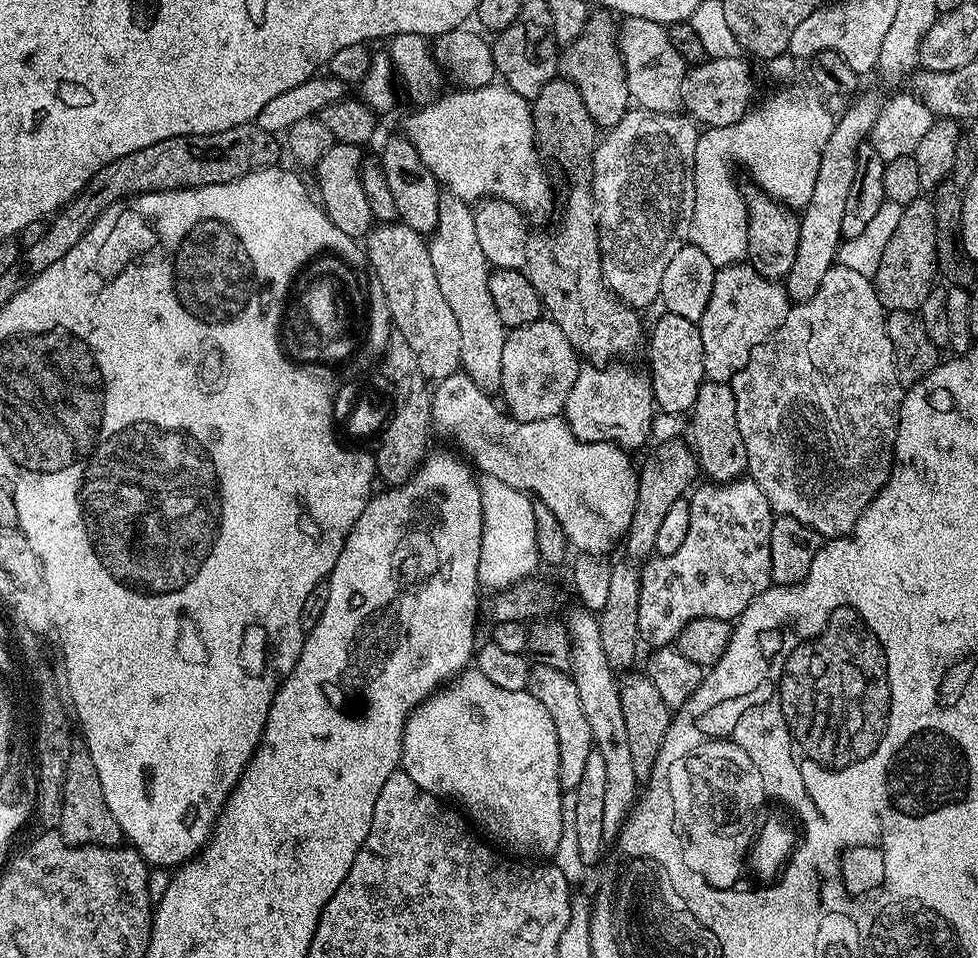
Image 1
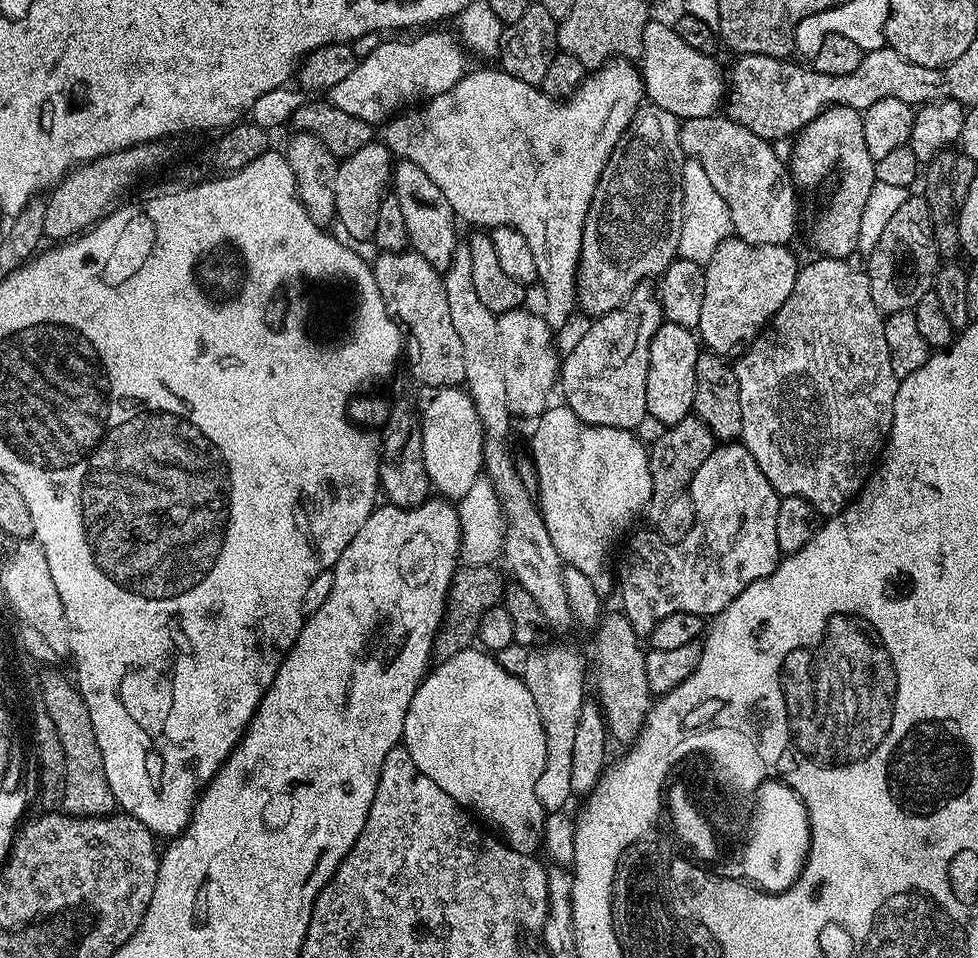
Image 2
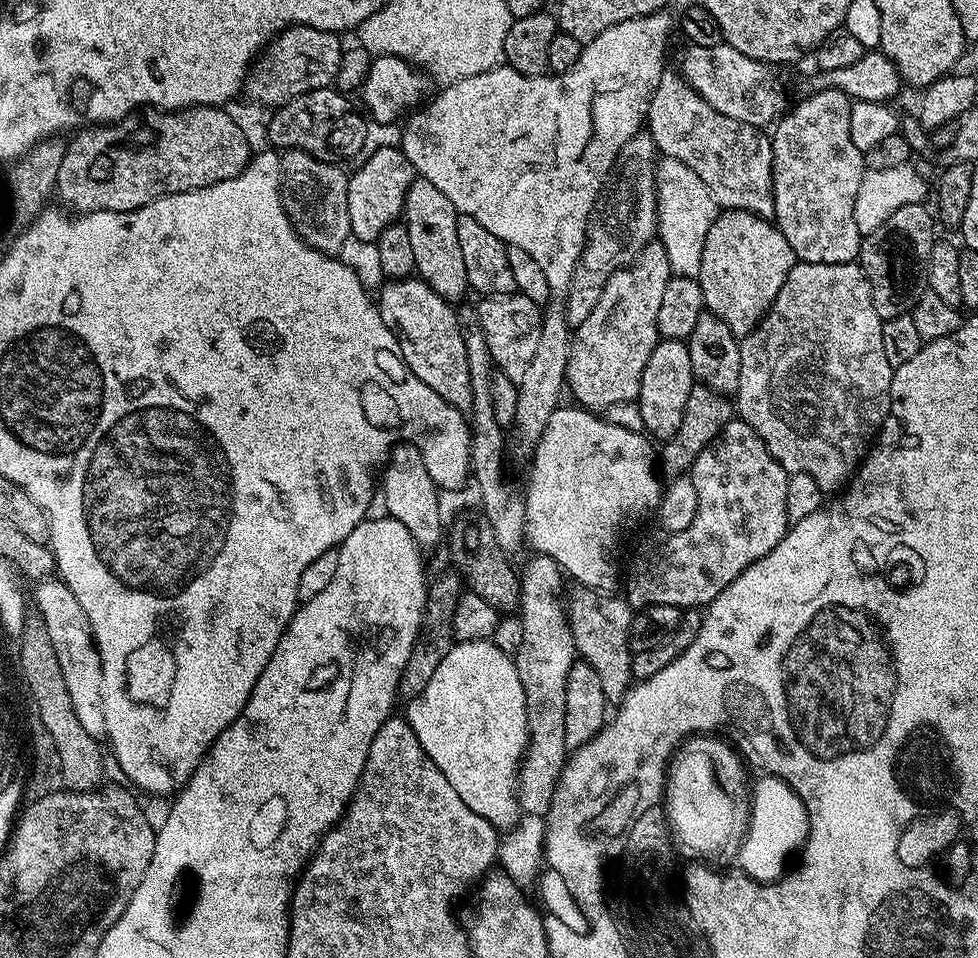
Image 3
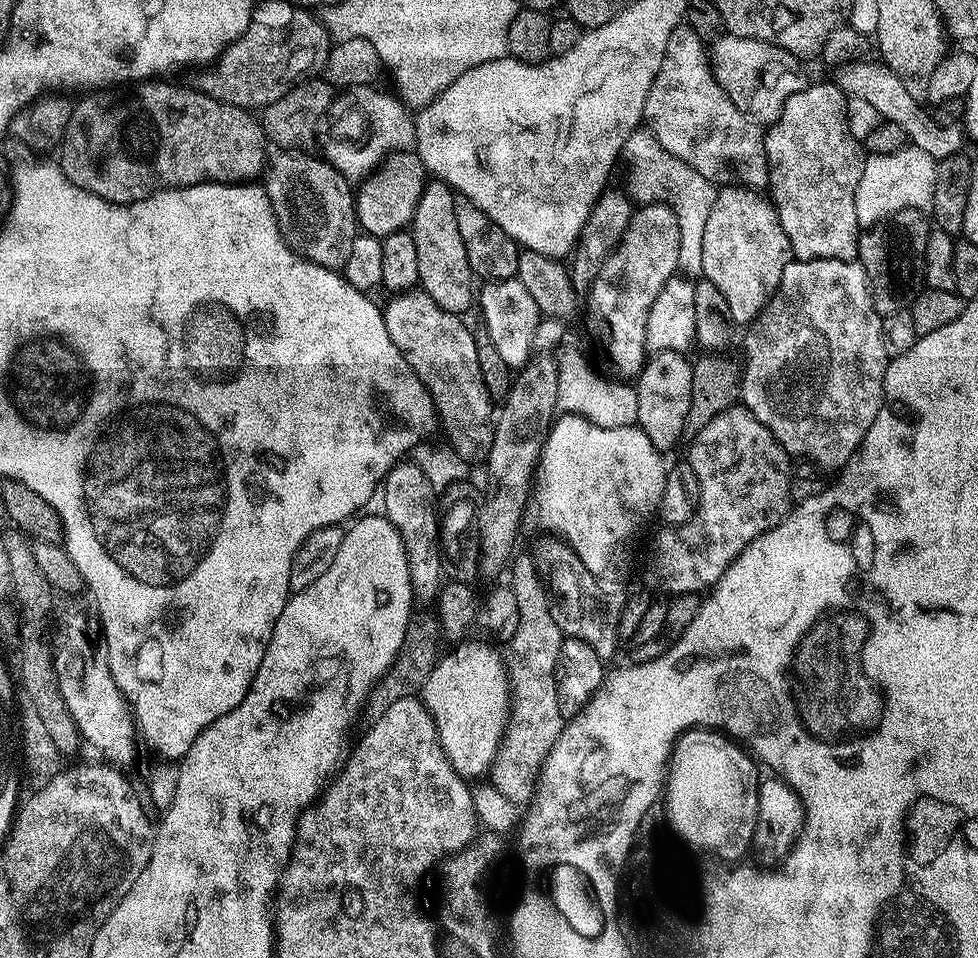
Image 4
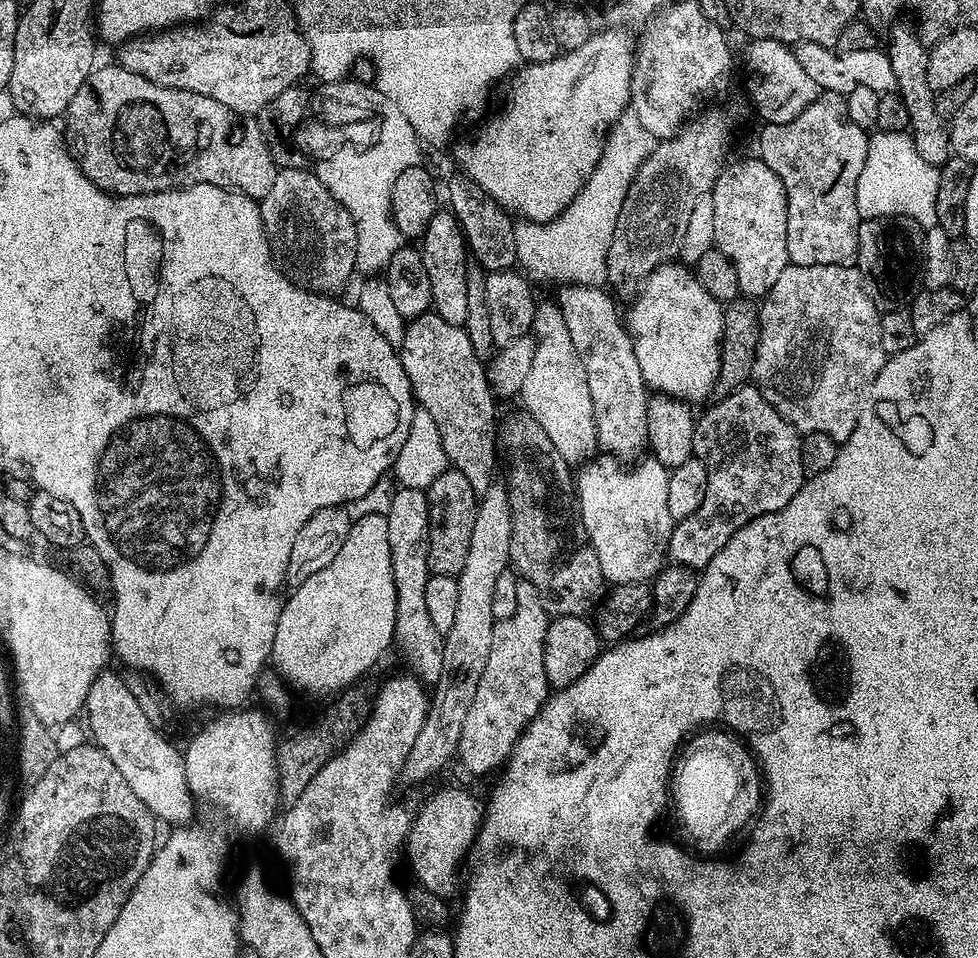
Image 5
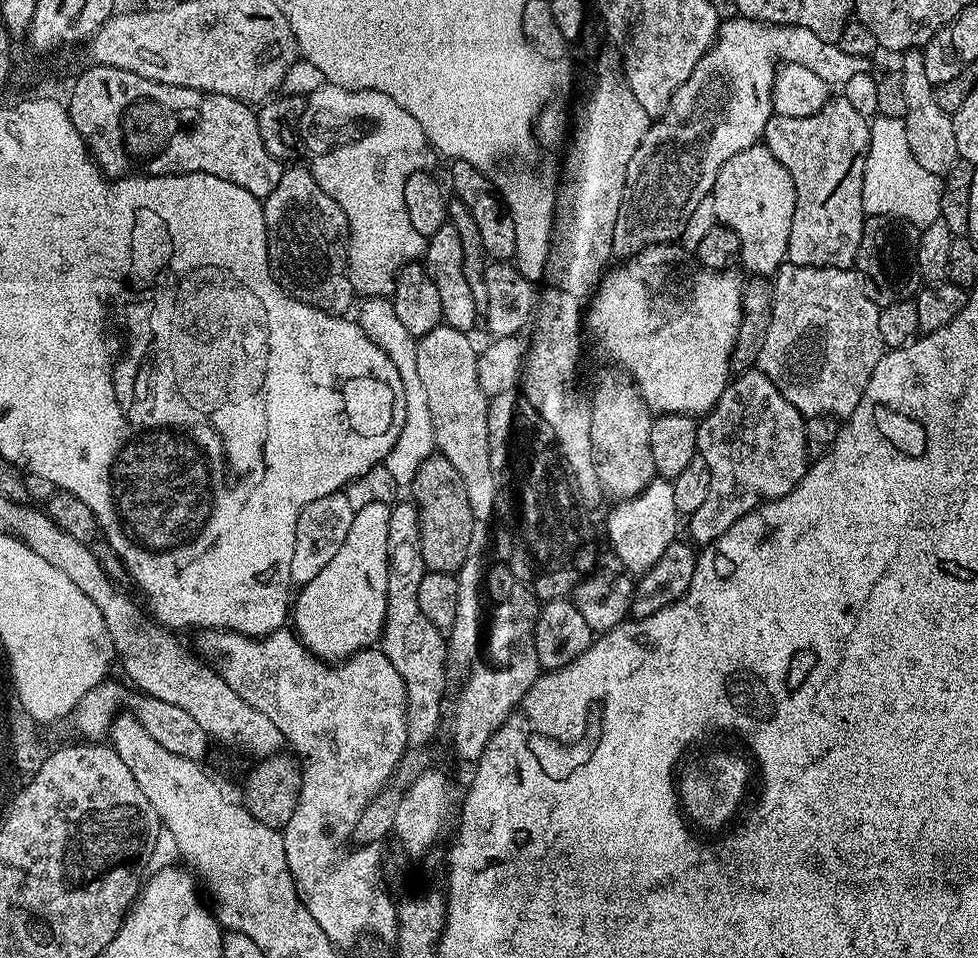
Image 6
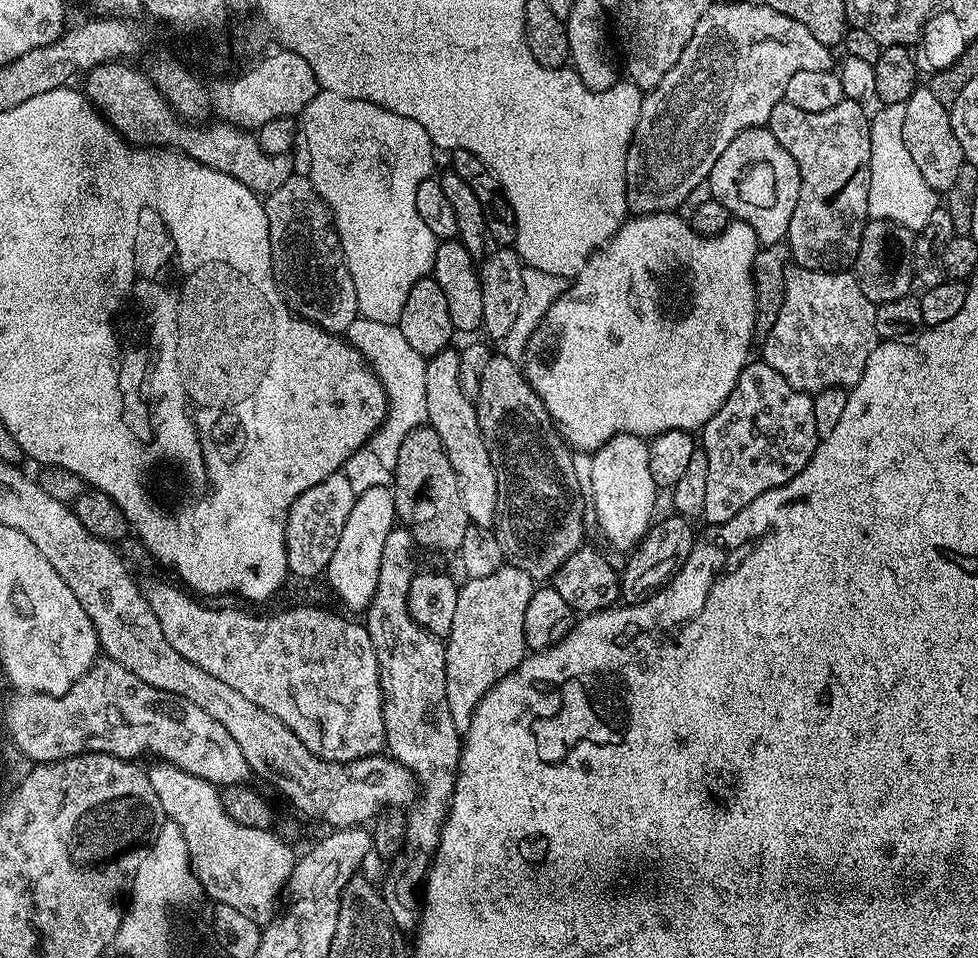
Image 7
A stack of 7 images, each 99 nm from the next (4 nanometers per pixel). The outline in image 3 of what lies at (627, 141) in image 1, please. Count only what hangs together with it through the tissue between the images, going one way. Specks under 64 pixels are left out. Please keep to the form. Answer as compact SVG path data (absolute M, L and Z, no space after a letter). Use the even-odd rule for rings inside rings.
M647 131L636 133L616 159L610 179L598 201L598 207L588 222L588 238L584 241L584 249L576 263L574 278L570 282L570 290L563 297L564 321L569 329L574 330L586 318L590 318L590 310L598 306L598 298L606 286L608 279L619 268L635 260L638 253L646 245L653 243L658 232L658 213L656 211L656 165L658 149Z

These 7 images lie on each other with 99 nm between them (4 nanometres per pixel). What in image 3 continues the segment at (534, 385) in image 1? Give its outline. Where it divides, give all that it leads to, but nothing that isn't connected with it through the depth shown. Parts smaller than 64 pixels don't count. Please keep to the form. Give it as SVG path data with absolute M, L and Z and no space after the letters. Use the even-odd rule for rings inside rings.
M520 292L485 295L480 304L479 331L484 333L486 346L492 355L493 365L502 374L506 374L515 382L526 374L526 366L530 366L530 358L534 358L534 350L538 350L538 338L542 323L541 305L535 304Z

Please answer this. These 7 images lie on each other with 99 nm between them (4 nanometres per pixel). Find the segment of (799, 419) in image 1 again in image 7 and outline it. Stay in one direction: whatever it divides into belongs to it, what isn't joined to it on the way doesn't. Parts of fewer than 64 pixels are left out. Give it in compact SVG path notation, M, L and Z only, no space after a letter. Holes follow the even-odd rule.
M789 266L786 270L786 298L782 302L782 311L778 313L778 318L774 322L774 330L770 330L770 334L762 342L762 348L764 348L763 363L778 370L778 374L782 374L786 378L786 382L790 382L790 386L794 386L800 392L815 394L827 388L851 390L862 378L862 370L866 370L866 358L870 358L870 354L878 343L876 327L874 326L875 317L876 305L870 302L870 298L866 298L866 294L862 294L860 283L856 281L855 275L851 271L819 272L818 270Z

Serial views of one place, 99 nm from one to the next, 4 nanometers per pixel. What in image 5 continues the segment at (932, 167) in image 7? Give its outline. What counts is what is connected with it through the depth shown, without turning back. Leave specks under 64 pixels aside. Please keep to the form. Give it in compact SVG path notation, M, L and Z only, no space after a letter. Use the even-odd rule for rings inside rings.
M898 24L891 29L891 32L893 31L892 45L887 45L886 51L890 58L890 66L894 66L894 78L900 101L908 111L908 128L912 137L912 145L916 147L918 154L922 154L922 162L939 166L950 158L950 147L945 117L938 114L936 93L930 90L930 81L926 79L928 48L921 42L915 31L908 32L906 25Z

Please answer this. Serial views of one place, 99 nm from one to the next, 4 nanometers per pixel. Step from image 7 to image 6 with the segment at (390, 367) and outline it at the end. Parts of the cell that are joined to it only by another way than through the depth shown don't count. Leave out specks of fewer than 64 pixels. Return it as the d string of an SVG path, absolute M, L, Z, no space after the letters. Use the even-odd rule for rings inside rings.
M365 297L356 314L357 324L368 338L380 349L387 352L387 356L398 369L402 378L402 386L406 394L406 422L403 424L402 434L395 442L390 452L382 462L388 473L394 478L400 488L409 487L425 458L433 455L436 439L434 438L433 419L430 408L426 405L425 392L422 390L422 381L419 379L417 360L417 337L407 330L399 321L391 299L387 297Z

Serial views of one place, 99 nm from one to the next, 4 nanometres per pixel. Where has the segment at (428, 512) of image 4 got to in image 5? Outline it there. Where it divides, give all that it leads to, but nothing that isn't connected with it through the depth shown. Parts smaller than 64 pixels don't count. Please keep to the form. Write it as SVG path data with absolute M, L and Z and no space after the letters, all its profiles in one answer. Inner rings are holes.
M397 487L387 514L386 530L390 534L392 573L396 591L395 647L400 647L411 675L425 686L435 686L444 672L442 654L444 637L426 611L426 582L428 571L428 497L423 491Z

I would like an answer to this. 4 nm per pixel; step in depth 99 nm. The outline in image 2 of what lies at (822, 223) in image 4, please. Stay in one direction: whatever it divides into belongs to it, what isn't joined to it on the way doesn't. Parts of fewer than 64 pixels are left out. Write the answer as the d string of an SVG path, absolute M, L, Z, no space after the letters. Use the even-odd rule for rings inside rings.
M833 104L818 113L794 137L796 149L792 152L790 180L797 189L818 187L835 164L840 171L840 185L832 196L832 208L821 214L816 224L816 233L812 236L813 246L824 258L848 260L851 252L855 253L859 249L862 210L866 206L866 198L870 198L870 190L878 183L876 161L872 159L870 150L866 150L866 140L862 134L863 121L864 117L857 109Z

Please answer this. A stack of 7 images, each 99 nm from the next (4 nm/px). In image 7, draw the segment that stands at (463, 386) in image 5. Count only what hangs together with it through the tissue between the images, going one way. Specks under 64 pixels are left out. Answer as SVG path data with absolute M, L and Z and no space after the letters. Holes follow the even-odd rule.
M449 346L438 354L427 357L427 423L438 434L438 438L442 438L446 458L450 458L450 466L454 466L458 490L462 490L462 503L466 505L469 521L488 526L493 523L496 514L496 472L492 468L482 430L478 426L473 397L467 396L460 385L460 355L455 347Z

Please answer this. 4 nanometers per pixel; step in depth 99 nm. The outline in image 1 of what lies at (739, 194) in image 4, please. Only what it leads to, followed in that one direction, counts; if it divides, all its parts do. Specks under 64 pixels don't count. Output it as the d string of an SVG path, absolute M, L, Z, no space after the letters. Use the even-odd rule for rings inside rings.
M747 262L730 264L719 269L714 278L714 290L710 290L710 303L706 314L698 321L704 355L704 375L707 379L726 384L736 377L738 370L750 362L750 354L786 318L790 299L783 283L767 280Z

